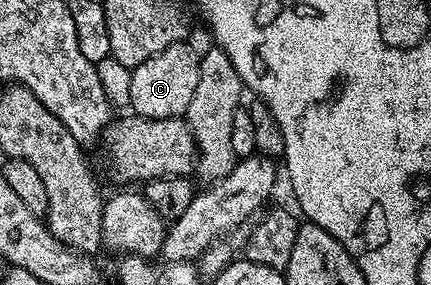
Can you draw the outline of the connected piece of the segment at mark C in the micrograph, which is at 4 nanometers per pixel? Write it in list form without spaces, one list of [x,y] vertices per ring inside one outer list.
[[[188,42],[176,43],[155,57],[147,57],[143,65],[132,68],[130,101],[128,106],[132,114],[148,119],[175,119],[184,116],[191,105],[191,97],[199,86],[201,60],[198,52],[189,48]]]

